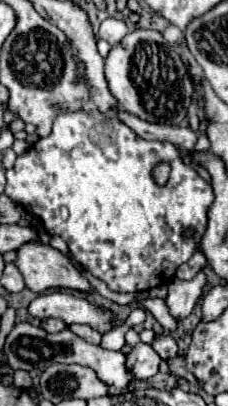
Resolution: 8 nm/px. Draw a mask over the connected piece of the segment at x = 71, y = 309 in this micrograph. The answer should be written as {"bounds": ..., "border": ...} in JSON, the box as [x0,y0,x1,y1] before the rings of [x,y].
{"bounds":[29,291,113,333],"border":[[[59,291],[45,293],[45,295],[39,295],[37,299],[33,299],[29,305],[29,315],[39,321],[49,319],[49,317],[59,317],[67,325],[87,323],[89,327],[93,327],[101,333],[107,333],[111,329],[111,321],[113,321],[113,315],[109,311],[97,309],[85,299],[79,299],[69,293],[59,293]]]}

